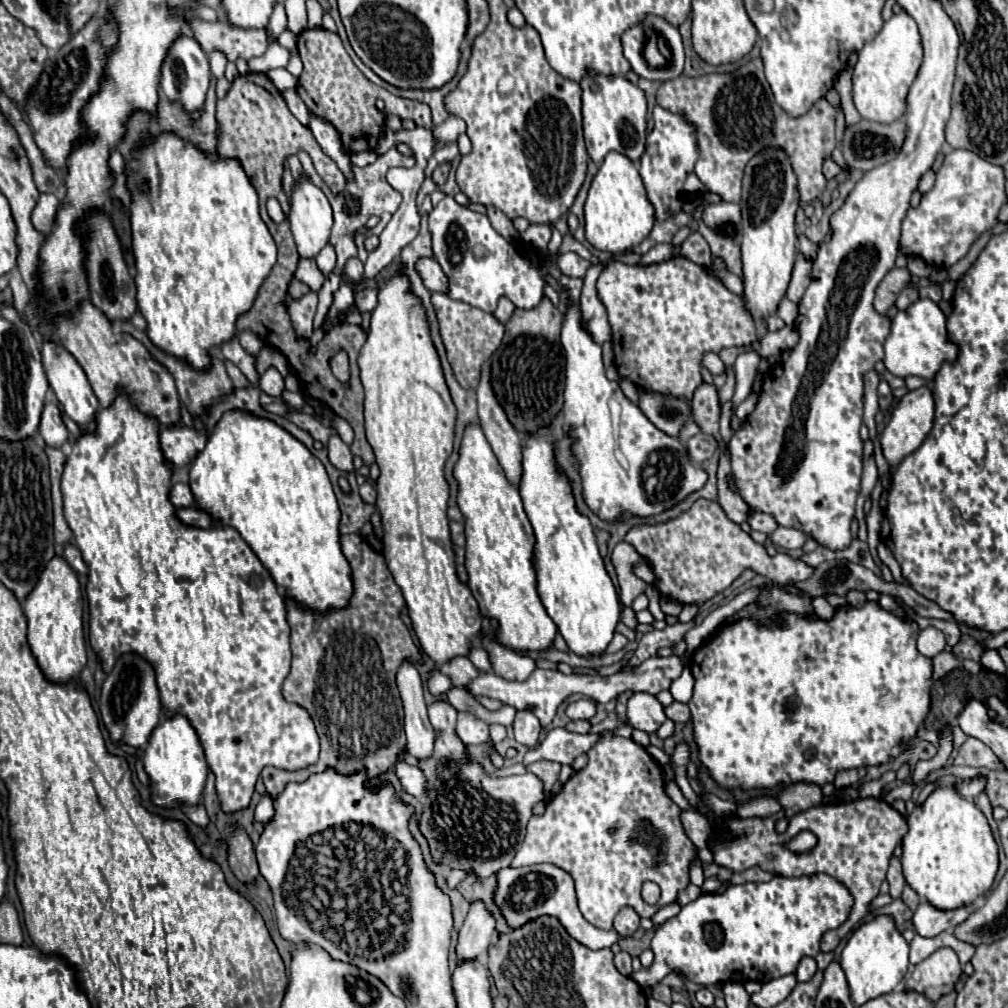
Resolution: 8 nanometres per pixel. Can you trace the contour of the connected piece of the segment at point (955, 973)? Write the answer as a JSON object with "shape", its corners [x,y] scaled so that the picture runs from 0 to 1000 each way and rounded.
{"shape":[[[937,939],[907,959],[905,969],[897,977],[897,981],[913,983],[923,993],[931,993],[935,987],[940,987],[946,981],[952,967],[954,967],[954,957],[948,945]]]}

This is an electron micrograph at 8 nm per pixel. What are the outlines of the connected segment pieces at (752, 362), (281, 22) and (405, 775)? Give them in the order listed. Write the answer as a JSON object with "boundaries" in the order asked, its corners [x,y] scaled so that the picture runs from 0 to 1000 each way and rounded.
{"boundaries":[[[[740,348],[740,350],[734,350],[732,356],[730,356],[730,362],[728,362],[728,370],[730,370],[730,390],[726,394],[726,400],[728,404],[732,400],[736,400],[744,386],[746,386],[746,378],[748,378],[748,372],[752,368],[752,360],[754,360],[754,352],[750,348]]],[[[274,7],[268,17],[268,23],[266,23],[266,33],[276,37],[282,29],[284,29],[284,11],[282,11],[282,7]]],[[[393,753],[391,761],[393,761],[393,767],[395,767],[397,775],[399,775],[399,781],[407,789],[413,789],[413,791],[421,791],[423,789],[425,775],[423,775],[423,769],[415,761],[405,759],[403,755],[397,755],[397,753]]]]}

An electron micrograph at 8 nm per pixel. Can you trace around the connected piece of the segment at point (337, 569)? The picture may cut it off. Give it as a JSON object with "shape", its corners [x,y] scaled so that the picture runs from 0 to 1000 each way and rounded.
{"shape":[[[230,406],[210,426],[204,443],[188,459],[188,485],[196,503],[204,505],[218,519],[236,525],[240,535],[270,568],[274,580],[312,606],[343,602],[349,590],[349,568],[337,545],[337,505],[321,461],[304,441],[268,416],[254,414],[248,408]]]}

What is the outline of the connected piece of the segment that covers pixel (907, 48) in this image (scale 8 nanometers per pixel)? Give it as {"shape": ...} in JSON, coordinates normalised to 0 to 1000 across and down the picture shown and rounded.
{"shape":[[[893,11],[877,21],[871,35],[851,53],[851,61],[845,70],[845,98],[855,118],[869,122],[887,122],[895,118],[899,112],[899,94],[913,64],[915,45],[909,21],[899,11]]]}

